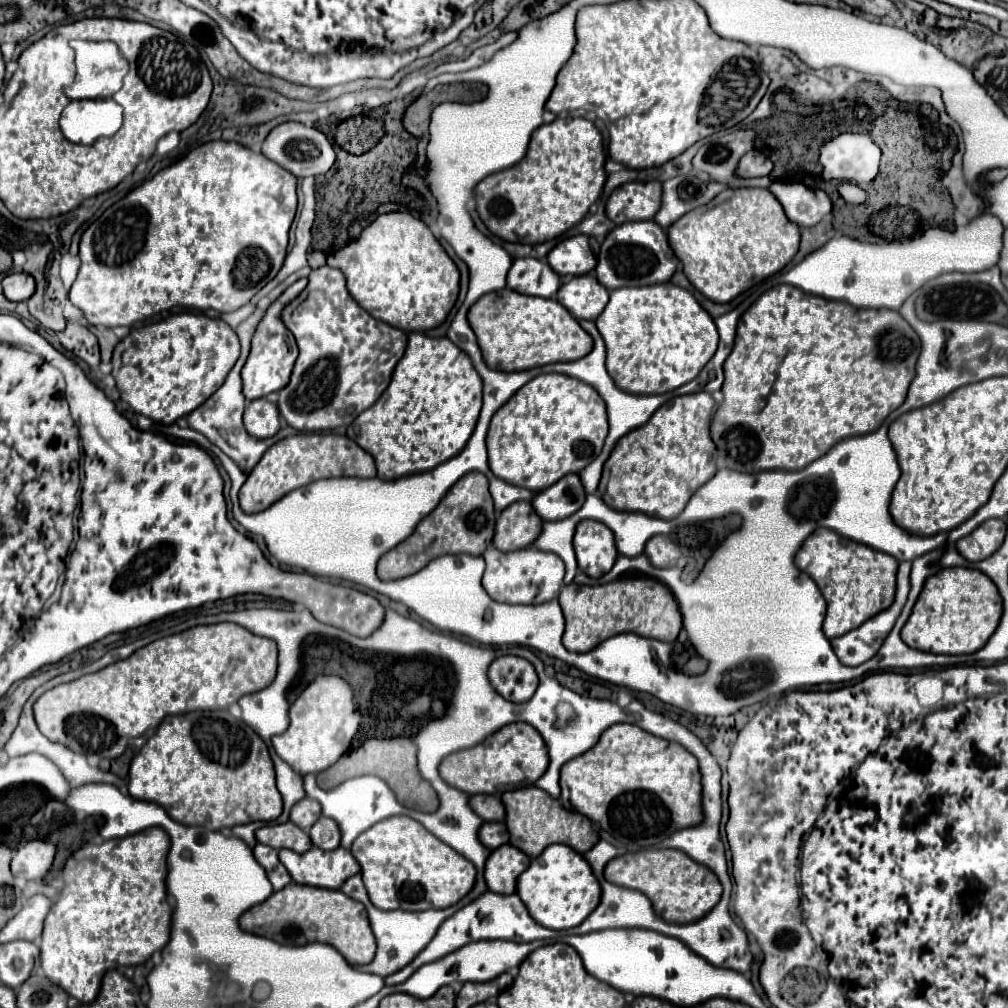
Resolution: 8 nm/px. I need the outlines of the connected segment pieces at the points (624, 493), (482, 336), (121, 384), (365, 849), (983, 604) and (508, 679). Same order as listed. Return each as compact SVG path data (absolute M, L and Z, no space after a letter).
M705 391L681 395L661 405L643 427L621 437L603 469L603 477L599 483L601 499L615 511L641 511L659 519L675 519L685 509L691 495L701 485L705 485L717 471L717 449L709 433L713 407L715 401Z
M509 287L495 291L495 293L487 293L477 303L473 303L469 309L469 323L477 335L485 363L497 371L525 371L525 369L541 367L547 363L575 361L575 359L585 357L593 349L591 335L581 329L577 319L571 317L571 313L559 301L521 295Z
M182 311L155 325L131 329L113 353L113 377L117 391L135 413L157 423L175 423L209 399L225 381L239 359L239 339L223 319L209 319L204 313Z
M405 815L375 823L355 839L351 853L361 865L369 899L377 909L445 909L463 899L477 877L471 861L431 835L419 821Z
M949 567L927 579L901 639L919 651L965 655L979 651L995 633L1001 619L1001 595L995 583L977 569Z
M503 655L489 667L489 681L507 701L525 703L537 689L537 673L533 665L515 655Z

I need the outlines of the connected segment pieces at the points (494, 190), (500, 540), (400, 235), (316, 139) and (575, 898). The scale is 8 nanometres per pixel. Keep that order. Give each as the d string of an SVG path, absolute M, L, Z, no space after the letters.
M557 117L553 123L541 125L529 143L523 161L485 177L477 185L477 211L491 233L513 243L545 243L569 231L579 223L589 207L599 199L605 185L605 149L603 137L593 121L585 117Z
M517 501L509 505L495 523L493 545L503 551L525 549L541 533L541 517L535 513L533 505L527 501Z
M407 211L383 213L371 225L367 225L357 241L341 247L337 253L327 257L329 267L337 267L347 277L347 289L353 293L355 301L367 309L375 319L385 321L401 331L427 331L439 327L459 297L459 269L445 253L441 243L433 237L429 227L415 219Z
M295 121L281 123L267 135L267 139L263 143L263 155L267 159L275 161L277 165L281 165L283 169L291 171L299 179L309 177L309 175L323 175L335 163L335 151L331 147L329 139L325 137L325 133L321 133L315 127L307 127L303 123L295 123Z
M551 845L531 861L531 867L521 873L517 895L527 905L531 917L547 929L571 929L583 923L599 905L601 887L595 879L591 865L581 853L569 845Z

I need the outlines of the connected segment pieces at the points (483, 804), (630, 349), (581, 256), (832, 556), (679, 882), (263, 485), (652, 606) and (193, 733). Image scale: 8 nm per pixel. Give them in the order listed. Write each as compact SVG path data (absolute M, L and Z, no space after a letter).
M473 795L471 807L483 821L505 821L505 807L499 795Z
M673 283L647 287L621 287L611 291L611 299L595 321L607 347L607 373L621 391L627 393L669 393L693 381L707 361L715 355L719 333L711 315L683 287Z
M589 235L567 237L547 255L547 263L557 275L585 275L597 265L599 241Z
M817 527L803 543L795 555L795 565L805 571L821 589L827 601L827 617L823 621L825 637L841 637L873 615L885 611L895 599L895 577L897 577L897 559L875 551L867 545L845 539L843 535Z
M675 849L637 851L615 857L605 867L605 879L613 885L645 893L651 899L655 913L669 923L693 923L707 915L721 899L721 883L717 875Z
M297 433L277 441L261 461L255 465L253 473L247 477L239 491L239 503L245 513L265 511L269 505L285 497L289 491L305 487L307 483L327 479L327 477L375 477L375 461L363 451L355 441L345 435L335 433Z
M617 579L597 587L571 583L561 589L559 603L565 615L563 645L575 653L591 651L607 637L619 633L637 633L641 637L673 643L681 631L681 613L677 601L673 593L657 579Z
M193 711L165 717L155 735L149 737L149 741L131 761L129 793L139 801L161 805L171 819L183 825L203 825L211 831L231 829L251 821L275 821L283 811L267 745L251 731L251 727L237 721L227 711Z

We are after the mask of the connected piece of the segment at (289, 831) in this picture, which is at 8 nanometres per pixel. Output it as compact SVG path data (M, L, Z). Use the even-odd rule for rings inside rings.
M287 821L283 825L265 825L265 827L257 829L255 835L257 835L259 843L265 843L277 851L279 849L291 849L297 853L305 853L313 847L309 833L299 829L291 821Z

